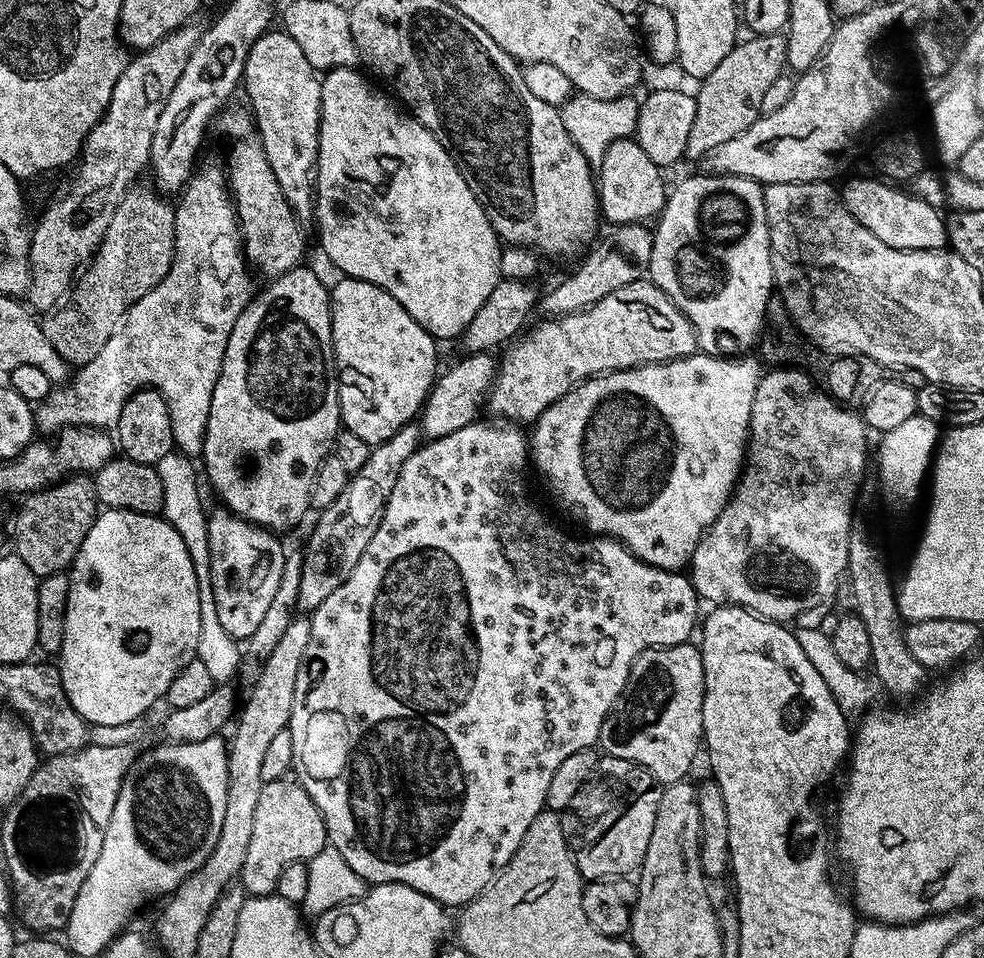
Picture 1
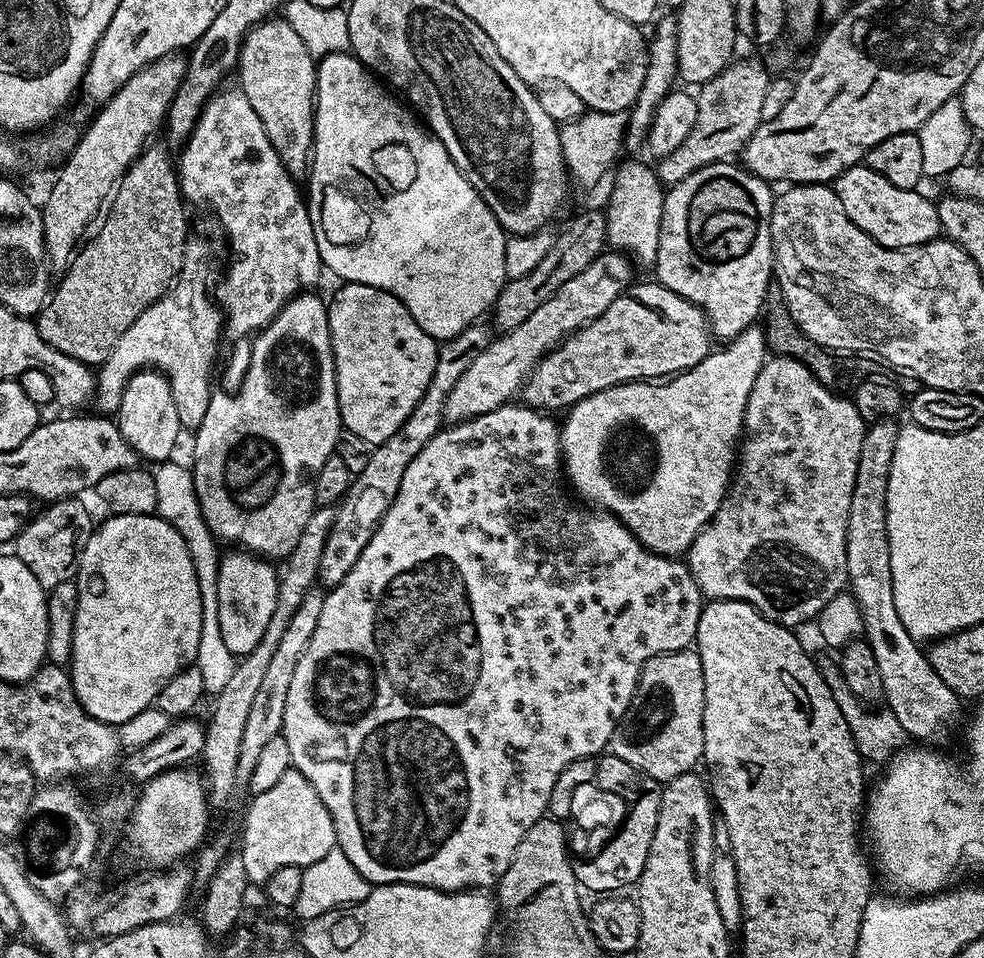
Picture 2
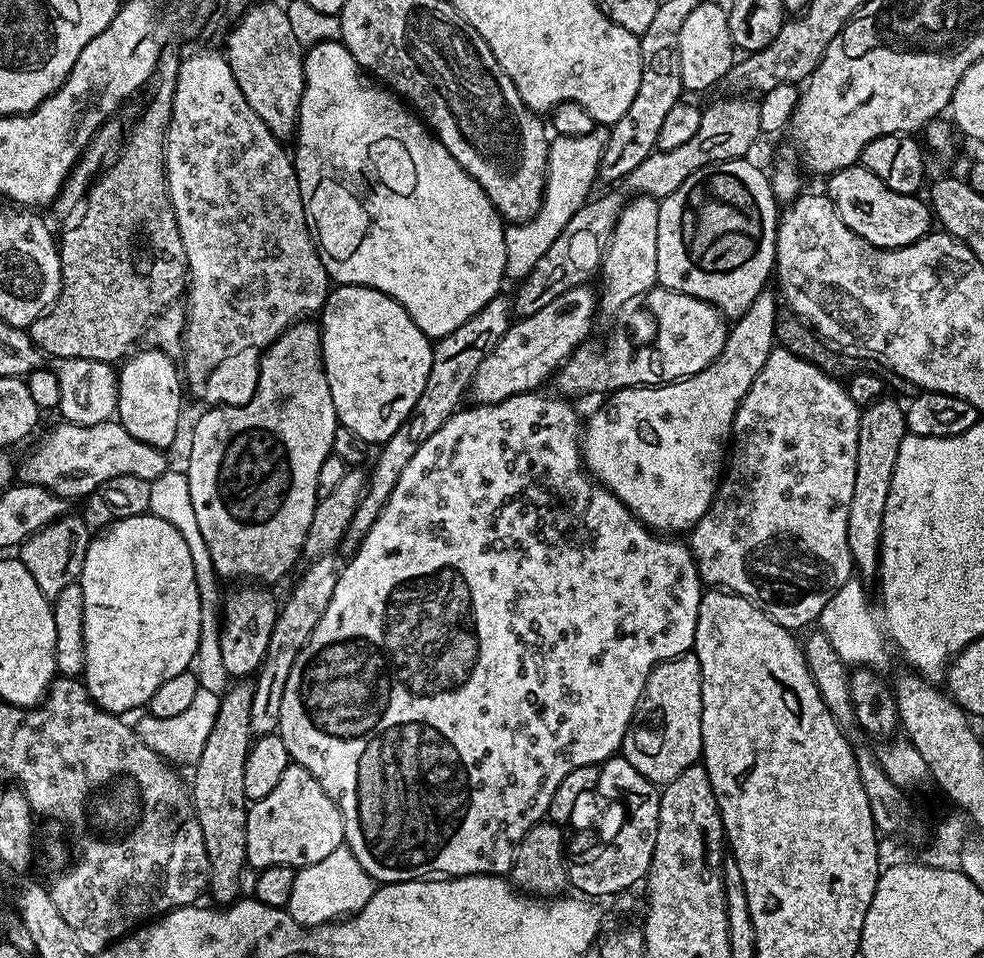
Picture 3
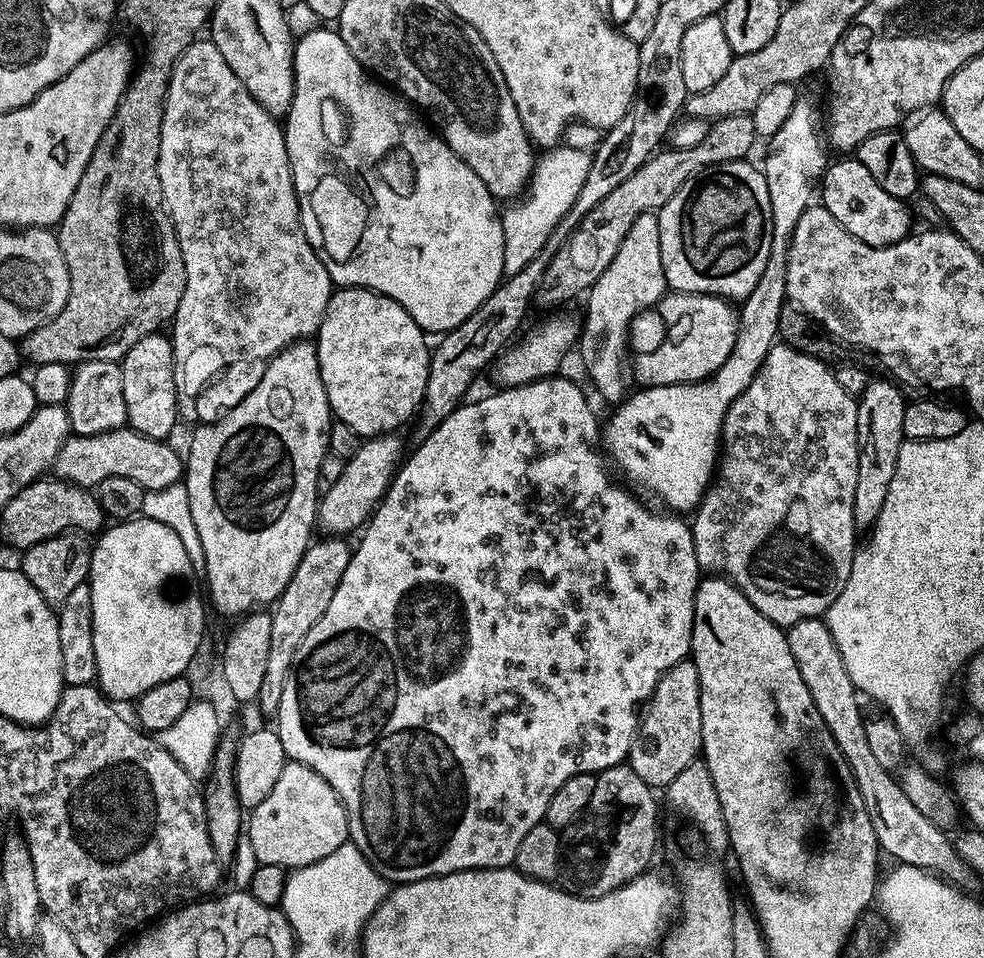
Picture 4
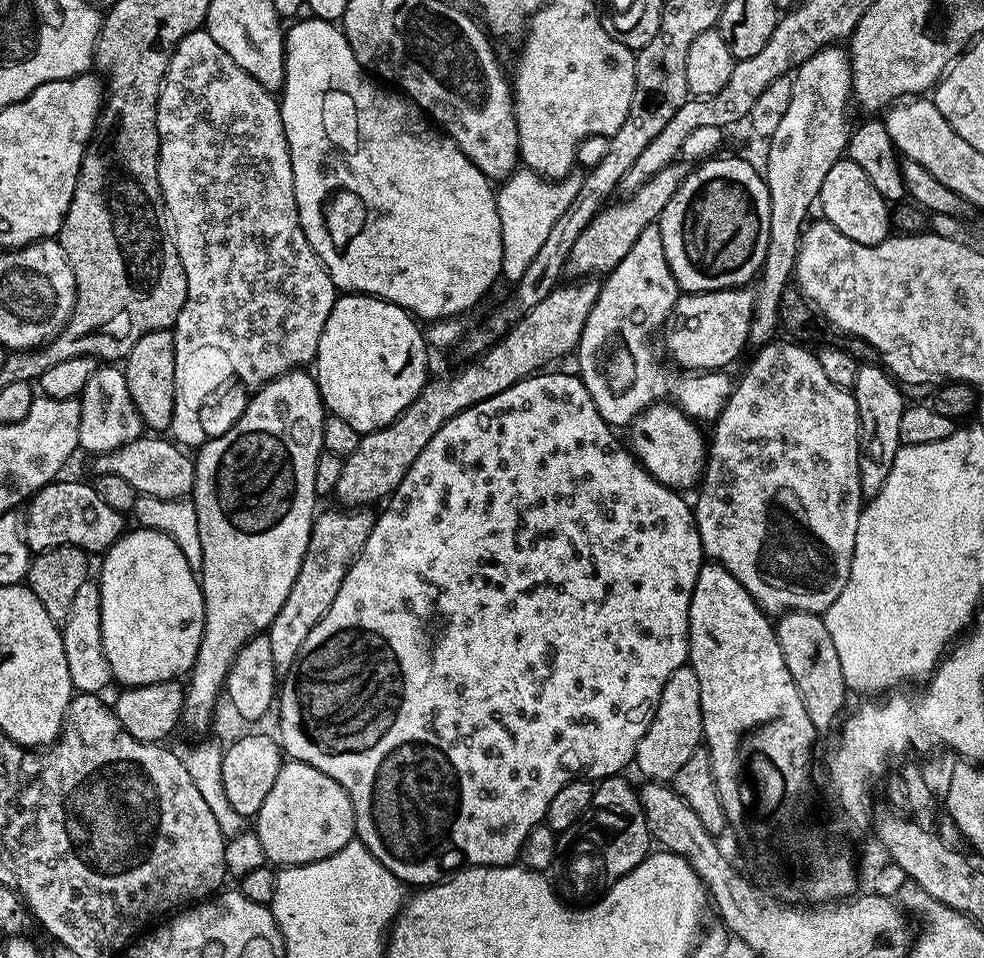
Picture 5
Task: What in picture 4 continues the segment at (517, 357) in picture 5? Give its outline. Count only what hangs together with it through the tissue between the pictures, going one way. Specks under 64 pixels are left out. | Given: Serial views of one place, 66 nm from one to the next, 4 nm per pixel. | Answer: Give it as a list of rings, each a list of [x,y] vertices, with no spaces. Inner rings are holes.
[[[385,434],[365,439],[357,453],[345,459],[342,475],[334,481],[330,490],[322,493],[316,506],[316,523],[319,531],[324,531],[321,533],[332,538],[344,538],[349,535],[347,532],[367,525],[405,459],[404,444],[398,437],[396,434]]]

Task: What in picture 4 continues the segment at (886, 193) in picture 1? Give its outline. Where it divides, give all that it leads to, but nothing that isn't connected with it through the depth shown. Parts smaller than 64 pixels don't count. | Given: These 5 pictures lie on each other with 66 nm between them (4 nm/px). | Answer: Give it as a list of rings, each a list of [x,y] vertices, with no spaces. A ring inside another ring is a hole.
[[[840,158],[837,164],[836,161],[829,163],[824,169],[818,196],[819,199],[824,199],[821,200],[822,206],[830,210],[830,214],[834,214],[837,222],[850,234],[854,234],[854,238],[866,242],[866,246],[885,248],[908,239],[913,231],[909,205],[894,198],[894,194],[886,194],[886,190],[882,190],[878,182],[874,182],[870,170],[866,170],[866,166],[862,166],[862,162],[854,158]]]

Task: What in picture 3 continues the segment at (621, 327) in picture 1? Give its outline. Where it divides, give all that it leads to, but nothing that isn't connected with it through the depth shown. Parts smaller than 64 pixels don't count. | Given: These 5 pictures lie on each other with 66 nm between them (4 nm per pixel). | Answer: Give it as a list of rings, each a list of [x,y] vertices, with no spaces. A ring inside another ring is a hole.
[[[669,288],[649,290],[646,303],[656,323],[656,337],[645,348],[632,348],[632,340],[624,332],[616,332],[604,345],[585,342],[572,351],[554,376],[554,384],[565,397],[577,398],[587,392],[611,394],[619,388],[638,388],[670,384],[693,376],[710,366],[722,354],[728,341],[729,321],[713,304],[694,298],[690,294]]]

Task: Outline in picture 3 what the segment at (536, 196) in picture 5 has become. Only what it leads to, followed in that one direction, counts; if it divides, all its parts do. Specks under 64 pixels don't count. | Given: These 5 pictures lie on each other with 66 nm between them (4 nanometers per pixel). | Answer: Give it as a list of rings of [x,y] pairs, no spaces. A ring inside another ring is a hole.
[[[595,130],[581,136],[557,135],[548,145],[548,183],[544,194],[544,202],[540,212],[533,220],[512,222],[504,229],[506,242],[505,277],[509,281],[519,282],[524,280],[534,266],[538,266],[538,258],[550,250],[550,245],[566,226],[569,216],[574,209],[587,204],[593,195],[592,187],[598,184],[600,163],[604,153],[605,133]],[[601,132],[601,133],[600,133]],[[592,192],[592,193],[591,193]],[[572,199],[572,205],[567,200]]]

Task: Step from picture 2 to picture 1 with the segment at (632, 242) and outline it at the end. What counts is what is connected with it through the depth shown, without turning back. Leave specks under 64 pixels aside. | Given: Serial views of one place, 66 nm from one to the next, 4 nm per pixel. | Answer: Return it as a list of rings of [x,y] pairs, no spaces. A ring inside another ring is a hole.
[[[635,138],[610,142],[606,154],[598,161],[598,195],[600,210],[609,225],[643,224],[659,217],[664,209],[666,187],[665,173],[654,162],[650,162],[646,150],[638,146]]]

